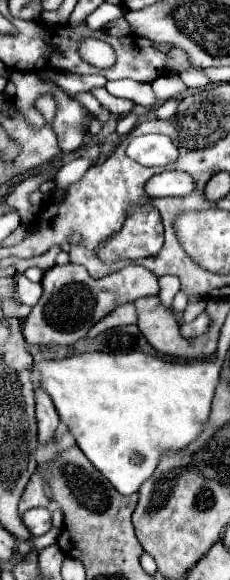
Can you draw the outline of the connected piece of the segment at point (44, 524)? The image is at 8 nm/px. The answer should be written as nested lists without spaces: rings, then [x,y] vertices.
[[[46,508],[28,510],[28,512],[24,512],[22,520],[34,536],[42,536],[52,528],[52,514]]]

